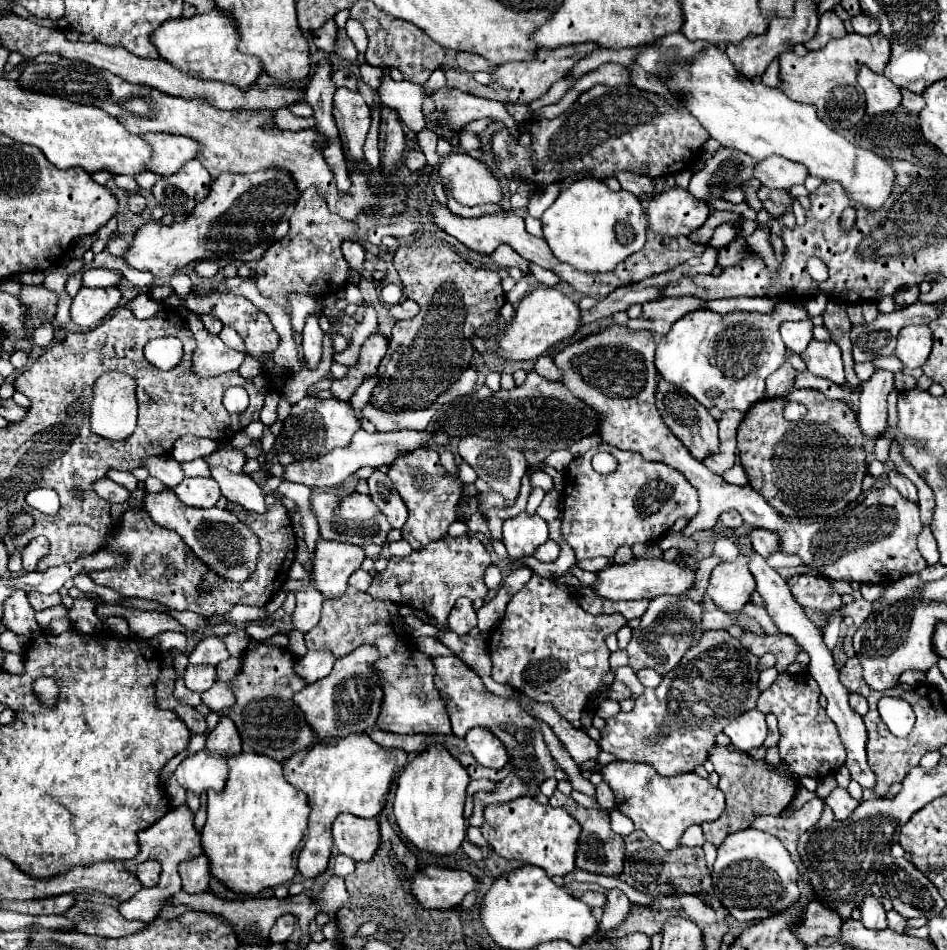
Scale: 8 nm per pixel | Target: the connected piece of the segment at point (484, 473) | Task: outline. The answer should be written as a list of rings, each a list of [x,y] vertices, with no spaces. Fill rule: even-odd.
[[[463,437],[459,441],[459,447],[457,447],[461,459],[475,469],[475,473],[479,475],[479,479],[483,479],[493,491],[497,491],[499,495],[503,495],[505,499],[509,501],[515,501],[517,495],[519,495],[519,483],[521,483],[521,477],[525,475],[527,471],[527,461],[523,457],[521,451],[515,451],[515,449],[509,449],[507,445],[501,445],[497,441],[487,441],[487,439],[481,439],[481,437]]]

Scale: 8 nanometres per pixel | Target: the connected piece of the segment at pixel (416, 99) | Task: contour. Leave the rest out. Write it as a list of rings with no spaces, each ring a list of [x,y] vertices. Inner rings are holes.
[[[383,77],[383,85],[379,87],[379,95],[383,101],[387,101],[389,107],[397,109],[401,123],[411,129],[413,133],[419,133],[425,129],[421,103],[423,103],[423,85],[411,85],[411,83],[397,83],[391,77]]]

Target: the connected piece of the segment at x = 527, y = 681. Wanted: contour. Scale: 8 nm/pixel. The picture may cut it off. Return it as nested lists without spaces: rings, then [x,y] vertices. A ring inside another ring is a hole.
[[[533,575],[531,581],[509,601],[501,623],[489,633],[489,653],[493,661],[491,677],[497,683],[507,681],[509,687],[513,687],[519,693],[525,693],[527,697],[539,703],[551,703],[559,715],[563,715],[573,727],[579,729],[579,717],[589,705],[589,695],[597,691],[603,673],[609,671],[609,649],[605,645],[605,637],[609,633],[617,633],[625,623],[627,619],[623,619],[623,615],[617,613],[591,615],[583,611],[573,593],[559,589],[551,579]]]

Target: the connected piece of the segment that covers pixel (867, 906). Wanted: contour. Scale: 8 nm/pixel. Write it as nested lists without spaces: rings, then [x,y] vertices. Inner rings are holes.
[[[867,895],[867,899],[863,899],[863,905],[861,905],[861,923],[867,929],[885,929],[887,927],[885,909],[883,909],[883,903],[877,897]]]

